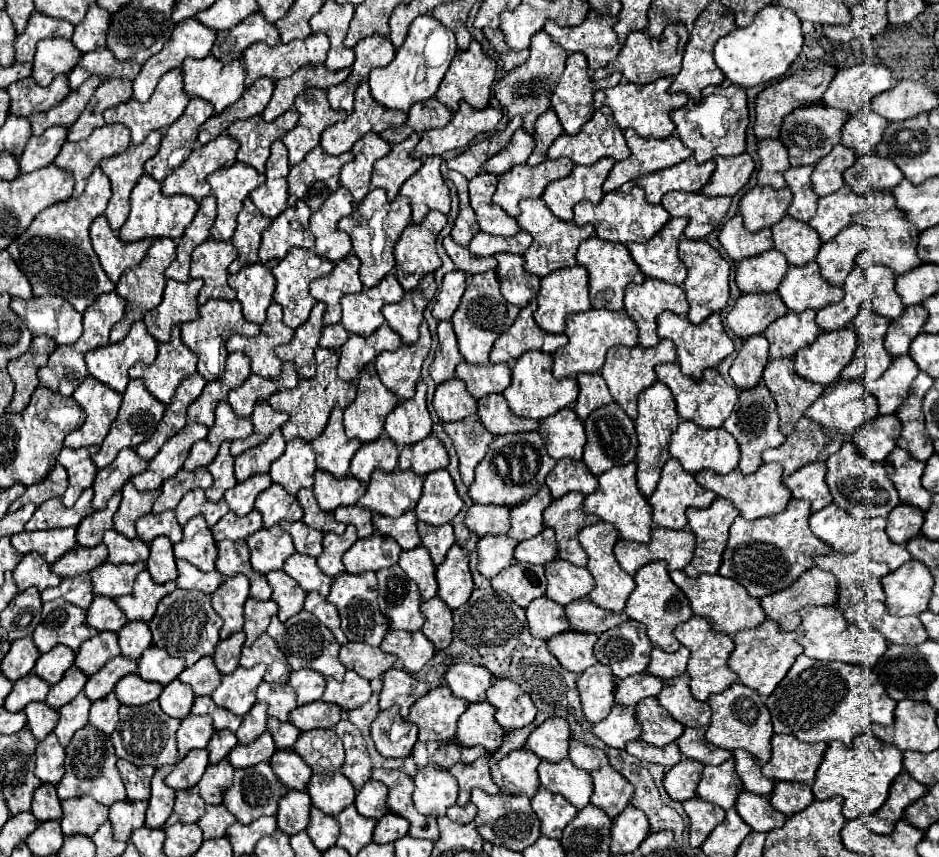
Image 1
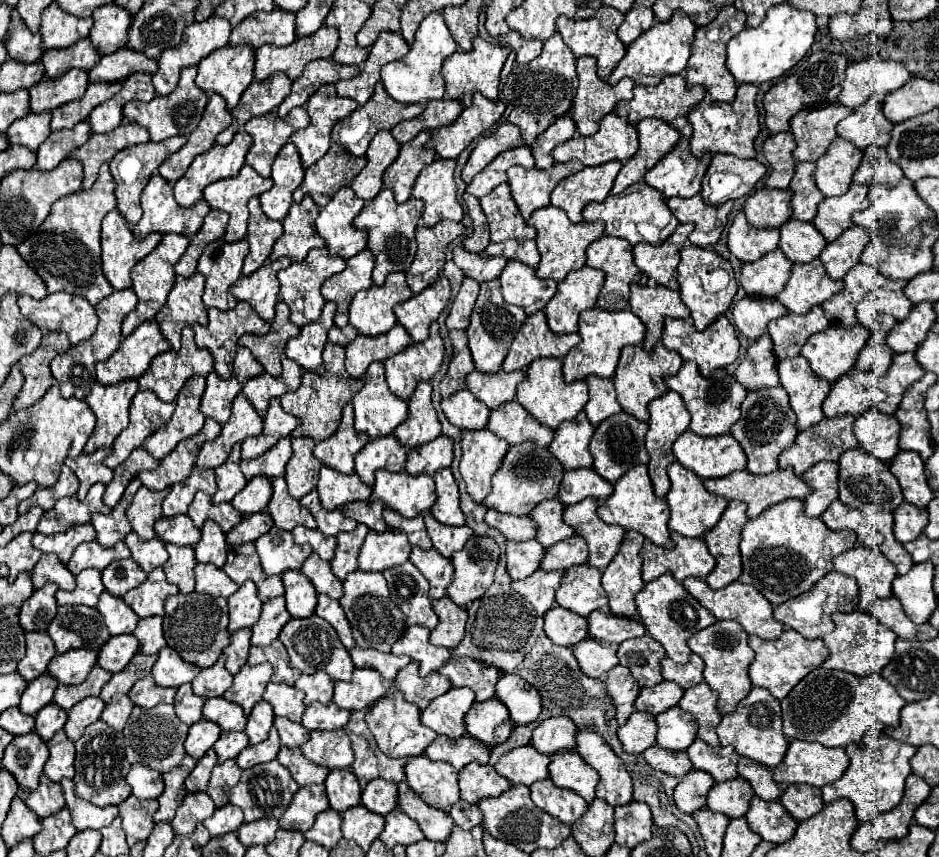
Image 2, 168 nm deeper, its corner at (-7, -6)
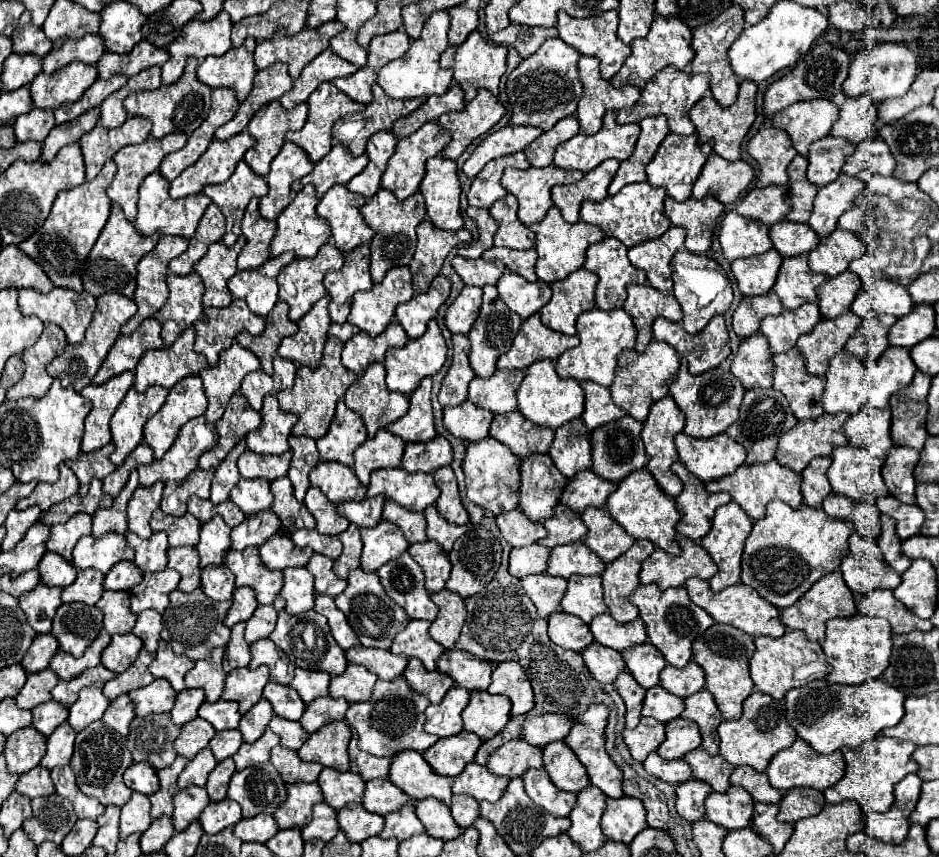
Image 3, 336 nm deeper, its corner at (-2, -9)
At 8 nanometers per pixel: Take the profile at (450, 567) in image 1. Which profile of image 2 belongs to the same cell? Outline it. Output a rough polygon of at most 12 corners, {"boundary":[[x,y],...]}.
{"boundary":[[471,536],[451,558],[449,598],[467,608],[493,584],[499,546]]}

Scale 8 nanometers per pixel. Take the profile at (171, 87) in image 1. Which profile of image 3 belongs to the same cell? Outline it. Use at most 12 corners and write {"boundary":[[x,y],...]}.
{"boundary":[[198,59],[182,77],[132,93],[128,115],[150,119],[150,135],[190,135],[208,117],[208,85]]}

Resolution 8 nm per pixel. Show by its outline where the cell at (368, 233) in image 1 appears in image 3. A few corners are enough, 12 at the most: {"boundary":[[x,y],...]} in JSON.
{"boundary":[[380,189],[360,215],[376,231],[372,281],[410,265],[424,197]]}

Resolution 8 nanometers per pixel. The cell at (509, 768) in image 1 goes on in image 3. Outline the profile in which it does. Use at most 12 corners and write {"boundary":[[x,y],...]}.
{"boundary":[[522,737],[504,743],[488,759],[488,769],[522,777],[542,767],[542,749]]}

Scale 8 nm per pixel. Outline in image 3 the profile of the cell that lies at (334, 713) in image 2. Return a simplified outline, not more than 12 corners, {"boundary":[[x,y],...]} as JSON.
{"boundary":[[322,697],[306,707],[300,723],[314,733],[344,719],[344,699]]}

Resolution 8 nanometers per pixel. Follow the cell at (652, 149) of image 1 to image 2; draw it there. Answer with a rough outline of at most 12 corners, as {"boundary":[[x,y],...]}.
{"boundary":[[657,118],[637,124],[639,150],[619,170],[611,194],[641,182],[681,140]]}

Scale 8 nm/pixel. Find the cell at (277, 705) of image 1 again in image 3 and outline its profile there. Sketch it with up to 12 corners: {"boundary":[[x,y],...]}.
{"boundary":[[270,681],[264,697],[276,715],[300,721],[306,709],[288,685]]}

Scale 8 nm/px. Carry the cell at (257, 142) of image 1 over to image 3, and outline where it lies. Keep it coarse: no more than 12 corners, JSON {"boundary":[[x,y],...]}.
{"boundary":[[280,101],[256,111],[248,131],[256,145],[244,155],[266,177],[284,135],[306,123],[308,105],[286,111]]}

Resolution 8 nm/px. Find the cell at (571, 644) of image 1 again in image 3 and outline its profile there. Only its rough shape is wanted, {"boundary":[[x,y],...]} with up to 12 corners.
{"boundary":[[600,643],[582,657],[594,679],[614,683],[626,669],[622,653]]}

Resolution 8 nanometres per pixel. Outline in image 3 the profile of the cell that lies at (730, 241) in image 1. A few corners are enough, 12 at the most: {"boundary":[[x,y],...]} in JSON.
{"boundary":[[736,211],[718,241],[728,261],[772,249],[768,227]]}

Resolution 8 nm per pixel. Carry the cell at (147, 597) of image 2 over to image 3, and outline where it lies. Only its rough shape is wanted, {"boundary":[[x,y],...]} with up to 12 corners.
{"boundary":[[174,569],[144,573],[130,591],[130,609],[162,613],[178,587]]}

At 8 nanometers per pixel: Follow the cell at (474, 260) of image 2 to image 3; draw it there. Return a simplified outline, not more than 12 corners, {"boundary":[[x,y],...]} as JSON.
{"boundary":[[452,259],[466,285],[496,285],[506,271],[502,261]]}

